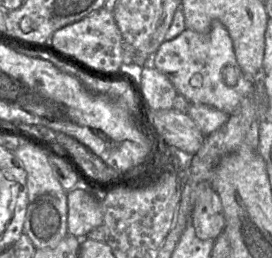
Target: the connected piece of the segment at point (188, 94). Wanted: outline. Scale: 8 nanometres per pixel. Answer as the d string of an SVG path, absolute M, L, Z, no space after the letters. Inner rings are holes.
M214 21L208 33L202 34L185 29L172 40L165 40L151 57L150 65L165 74L190 104L204 104L231 115L251 95L254 79L247 77L240 68L234 53L232 39L227 29ZM232 66L237 74L237 83L229 86L224 82L222 71Z

